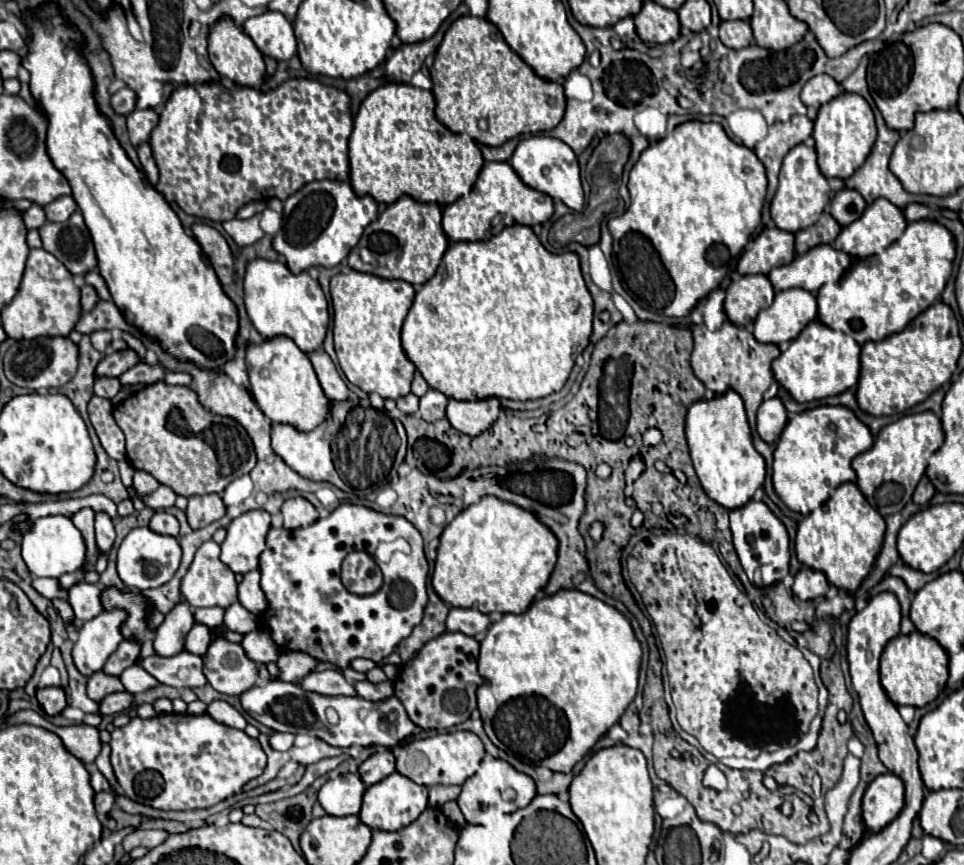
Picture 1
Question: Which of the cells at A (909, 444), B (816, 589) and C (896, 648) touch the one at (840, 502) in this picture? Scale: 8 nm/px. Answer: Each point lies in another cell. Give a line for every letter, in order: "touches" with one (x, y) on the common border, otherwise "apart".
A: touches (868, 502)
B: touches (822, 572)
C: apart

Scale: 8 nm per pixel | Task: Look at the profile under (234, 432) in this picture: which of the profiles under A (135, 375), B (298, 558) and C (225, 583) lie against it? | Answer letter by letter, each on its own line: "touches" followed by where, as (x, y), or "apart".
A: touches (153, 382)
B: apart
C: apart

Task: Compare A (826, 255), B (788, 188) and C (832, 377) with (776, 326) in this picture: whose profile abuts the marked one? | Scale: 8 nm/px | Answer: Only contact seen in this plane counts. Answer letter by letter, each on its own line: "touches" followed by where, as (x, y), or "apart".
A: touches (792, 287)
B: apart
C: touches (800, 332)

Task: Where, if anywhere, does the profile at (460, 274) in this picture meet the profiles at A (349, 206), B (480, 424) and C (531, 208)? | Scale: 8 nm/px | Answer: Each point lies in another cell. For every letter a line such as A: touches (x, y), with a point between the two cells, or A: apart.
A: apart
B: touches (474, 399)
C: touches (493, 234)

